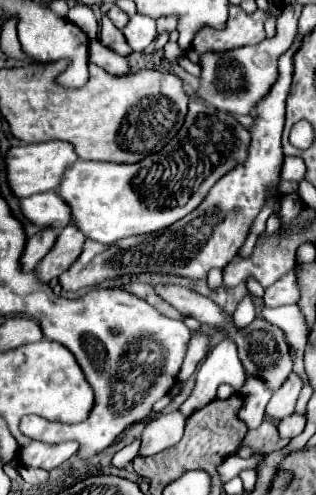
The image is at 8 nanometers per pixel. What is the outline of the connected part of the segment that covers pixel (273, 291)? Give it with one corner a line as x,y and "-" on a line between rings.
291,270
279,282
275,282
275,284
266,288
263,300
264,304
271,308
285,306
285,304
295,304
299,300
295,270

